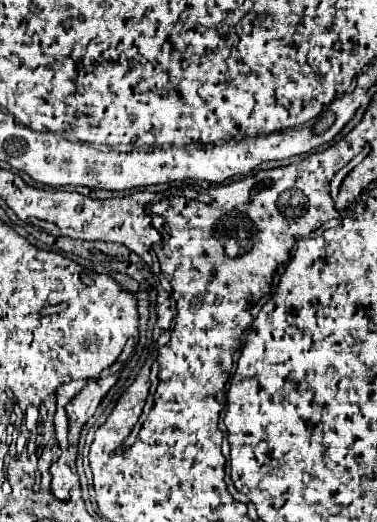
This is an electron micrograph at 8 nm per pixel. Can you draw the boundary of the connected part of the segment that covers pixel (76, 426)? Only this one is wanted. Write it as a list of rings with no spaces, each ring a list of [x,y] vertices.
[[[113,372],[113,374],[103,376],[103,378],[87,380],[85,388],[67,404],[67,416],[69,416],[69,446],[77,446],[79,432],[81,432],[85,420],[89,420],[95,414],[99,402],[107,394],[107,390],[117,382],[117,378],[119,378],[119,372]]]

